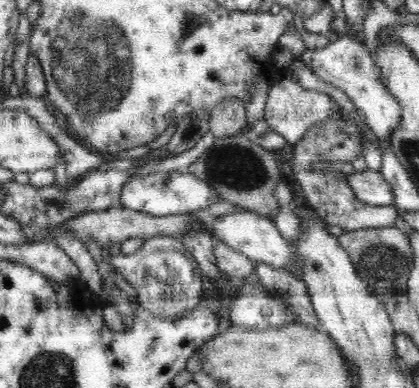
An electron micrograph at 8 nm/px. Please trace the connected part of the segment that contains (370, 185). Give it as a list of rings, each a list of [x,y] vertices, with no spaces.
[[[366,169],[350,175],[344,175],[348,186],[354,190],[358,199],[377,207],[393,207],[394,192],[382,174],[376,170]]]

